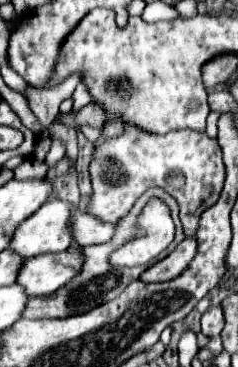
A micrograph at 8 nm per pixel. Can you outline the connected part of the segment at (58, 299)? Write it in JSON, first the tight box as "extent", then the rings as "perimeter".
{"extent":[24,189,186,319],"perimeter":[[[149,189],[136,201],[134,209],[132,209],[124,219],[118,221],[118,233],[116,233],[114,239],[110,239],[110,241],[104,243],[104,245],[84,247],[86,265],[84,265],[84,269],[82,269],[82,273],[80,273],[78,277],[74,277],[74,281],[70,281],[70,283],[66,283],[62,289],[58,289],[54,295],[30,299],[30,305],[26,305],[24,317],[26,317],[26,319],[44,319],[44,317],[52,319],[52,317],[70,317],[70,315],[86,313],[86,311],[90,311],[90,309],[94,309],[94,307],[98,307],[98,305],[102,305],[102,303],[118,297],[118,295],[130,285],[132,279],[140,279],[140,273],[142,273],[146,267],[128,267],[128,269],[126,269],[126,267],[118,267],[118,265],[112,265],[112,263],[110,263],[110,255],[112,255],[118,247],[122,247],[128,239],[134,239],[134,237],[136,237],[136,217],[138,217],[138,213],[142,211],[144,203],[148,203],[148,199],[152,199],[152,197],[158,197],[158,199],[166,201],[166,205],[168,205],[171,211],[172,219],[174,223],[176,223],[176,237],[174,237],[170,246],[159,255],[159,260],[165,258],[172,252],[176,248],[176,245],[186,237],[184,231],[182,231],[180,219],[178,219],[178,205],[176,205],[174,198],[163,189]]]}

